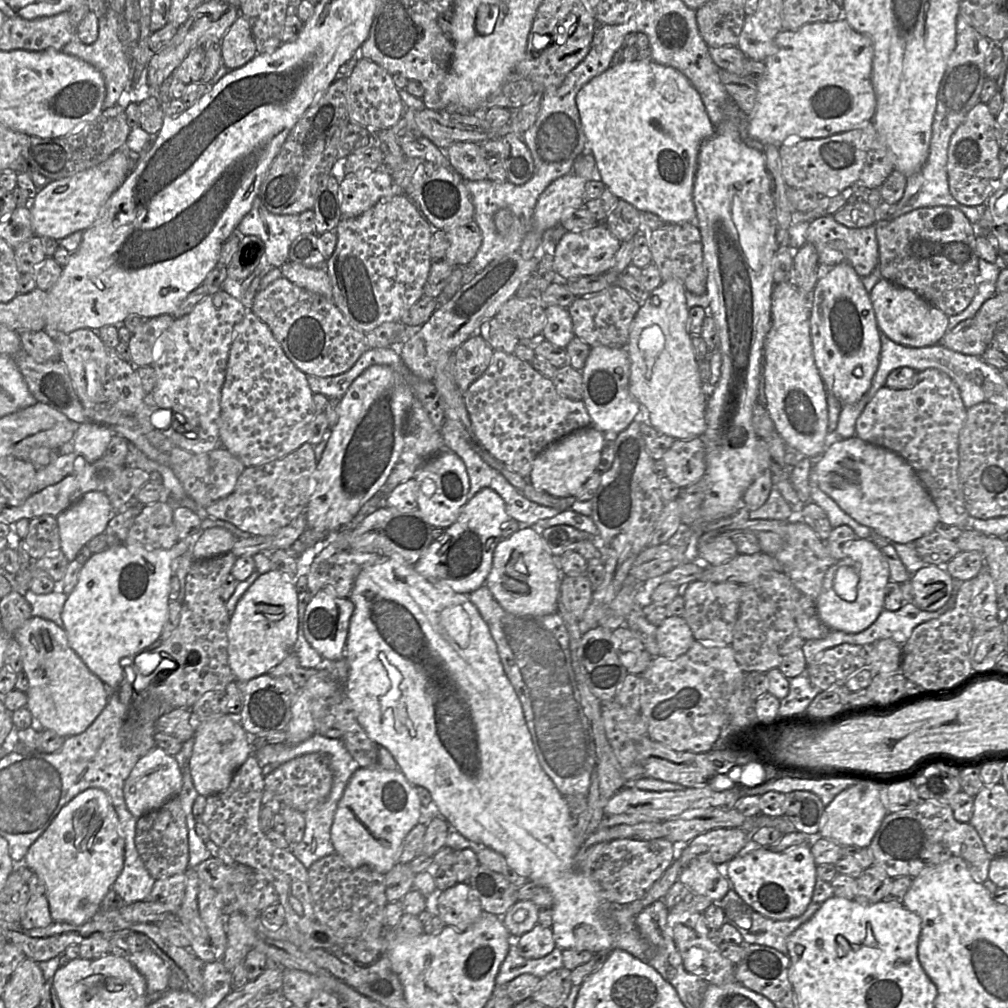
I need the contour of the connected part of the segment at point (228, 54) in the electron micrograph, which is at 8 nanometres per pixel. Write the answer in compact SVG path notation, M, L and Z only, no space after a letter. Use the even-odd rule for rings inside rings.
M239 15L221 39L223 65L229 70L237 69L257 54L251 25L243 15Z

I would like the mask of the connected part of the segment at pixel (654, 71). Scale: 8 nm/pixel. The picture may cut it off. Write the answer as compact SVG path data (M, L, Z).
M626 61L611 65L606 71L587 82L576 95L576 105L580 115L582 129L587 139L587 147L594 156L598 177L618 199L623 199L640 212L650 212L660 217L667 224L695 223L696 208L693 201L693 187L698 165L698 154L701 143L711 137L716 127L712 124L705 105L688 78L679 70L659 64L655 61Z

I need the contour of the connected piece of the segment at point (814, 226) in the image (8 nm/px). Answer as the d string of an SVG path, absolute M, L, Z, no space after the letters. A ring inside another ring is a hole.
M833 215L822 216L809 223L806 242L813 244L816 248L822 272L836 264L848 263L862 278L870 275L878 267L879 252L875 225L849 228L837 222Z

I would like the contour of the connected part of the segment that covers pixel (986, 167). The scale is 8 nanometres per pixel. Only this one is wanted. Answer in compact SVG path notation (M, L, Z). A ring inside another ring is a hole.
M978 102L953 133L948 146L947 174L953 198L967 206L984 204L996 187L1003 167L999 162L997 121L987 104Z

